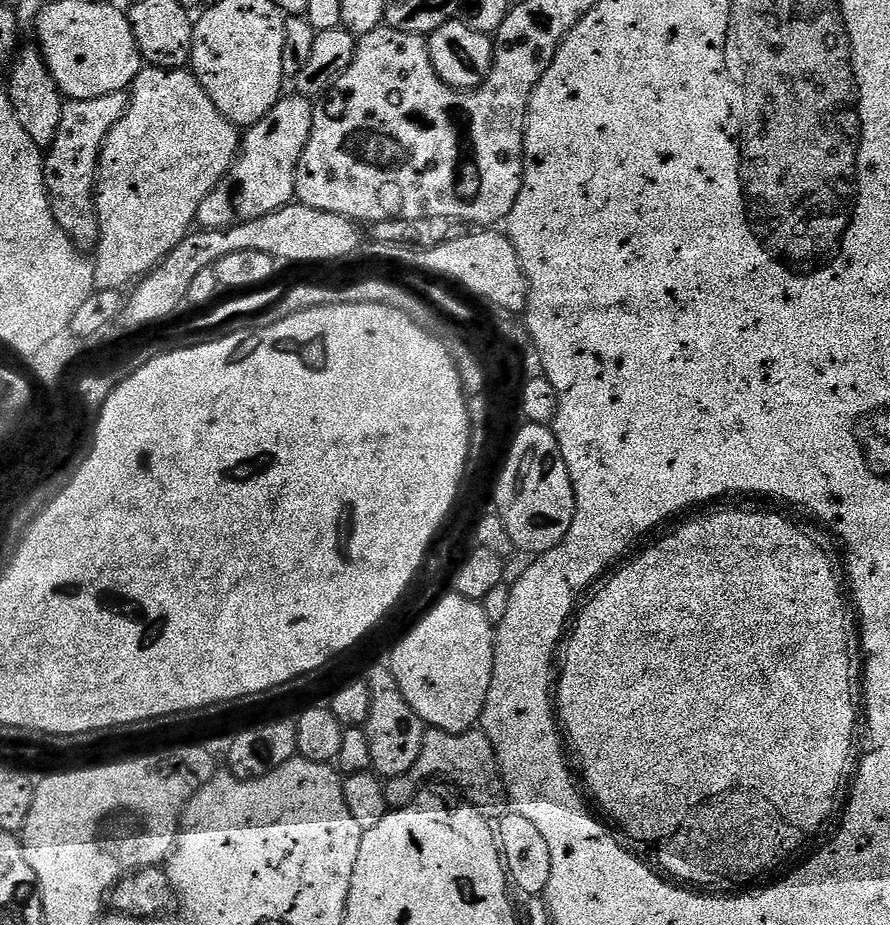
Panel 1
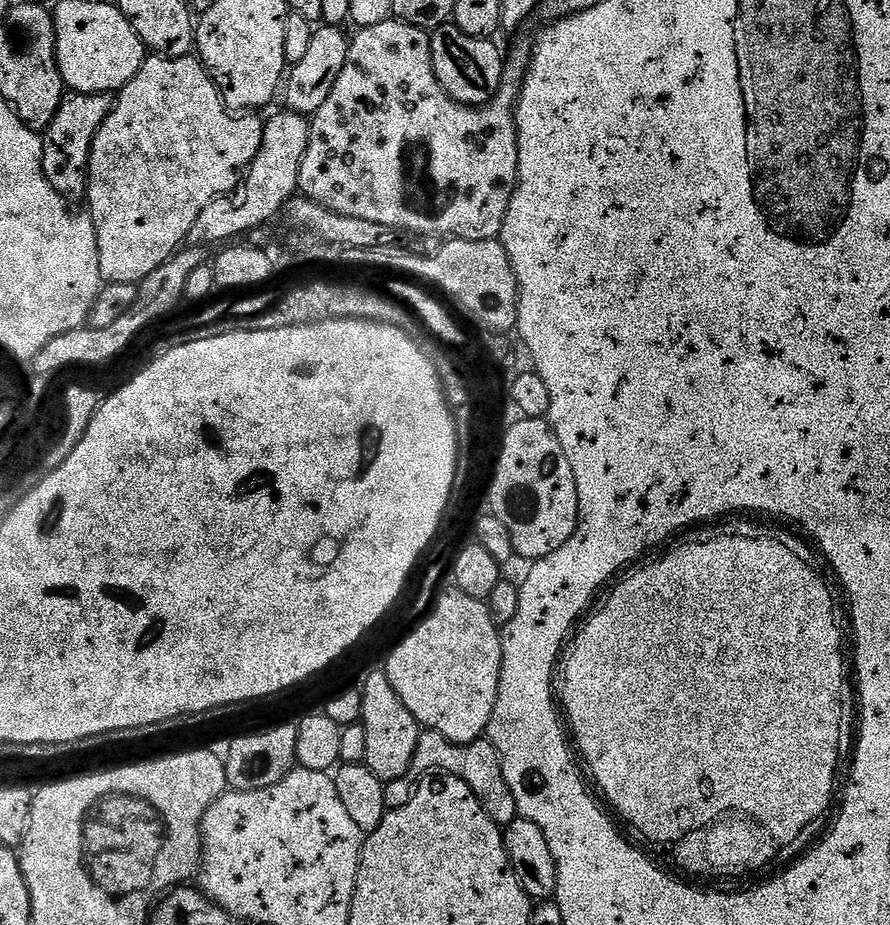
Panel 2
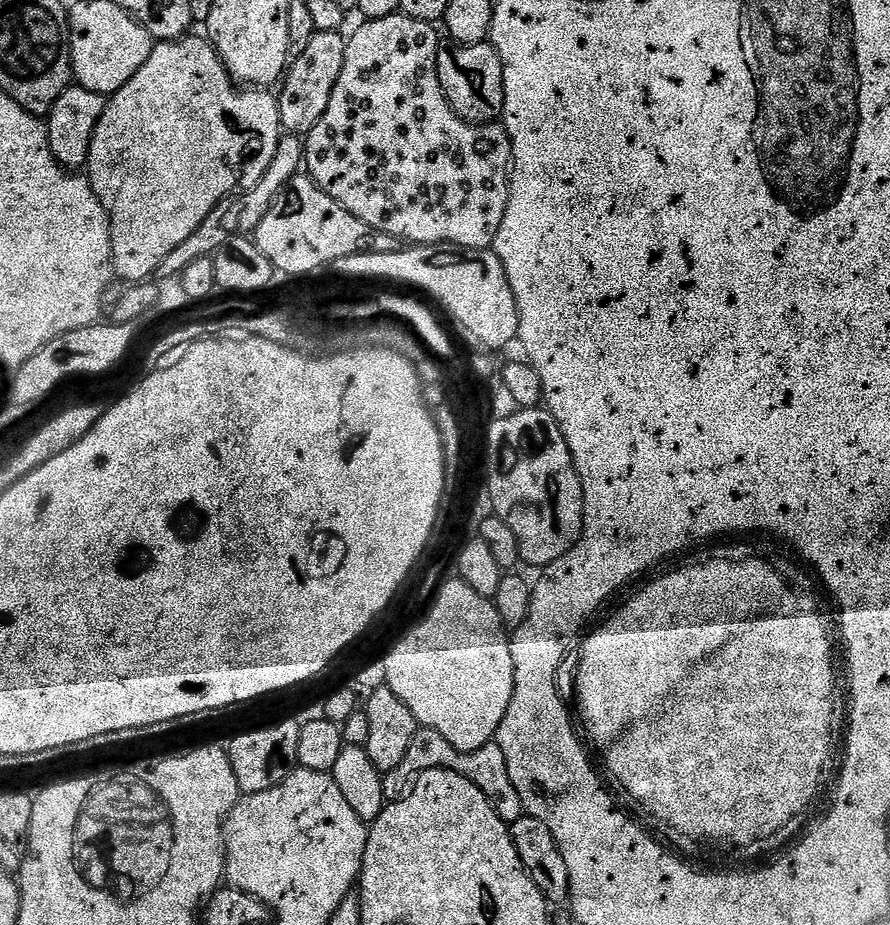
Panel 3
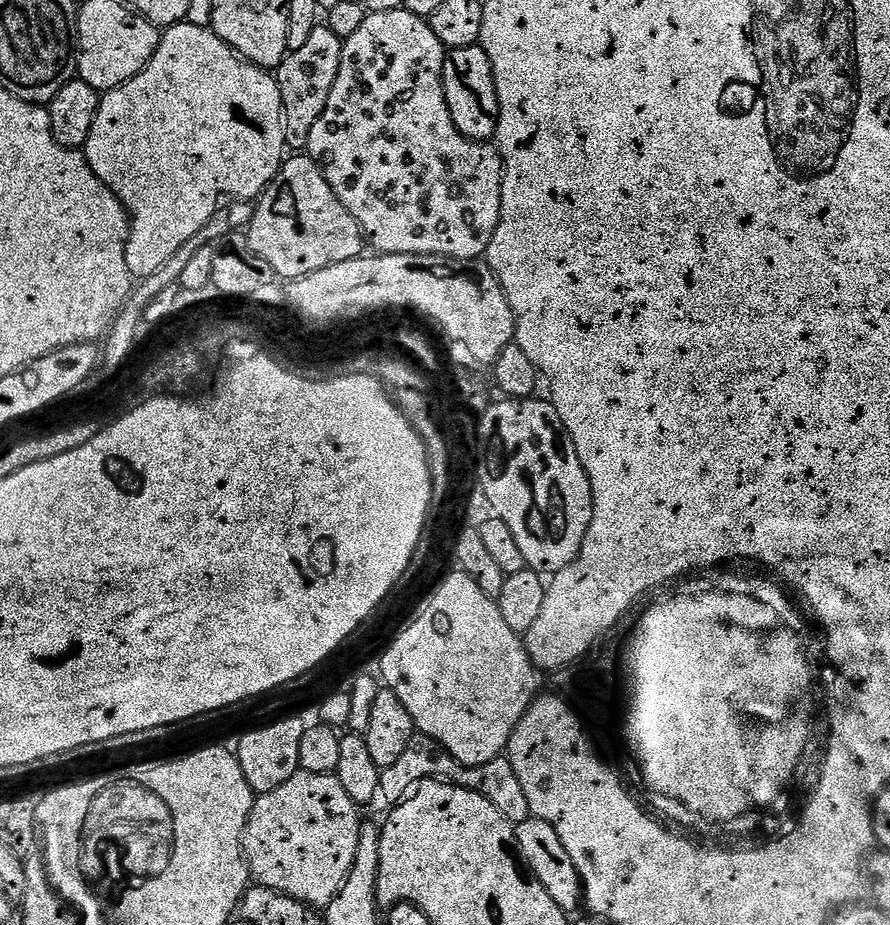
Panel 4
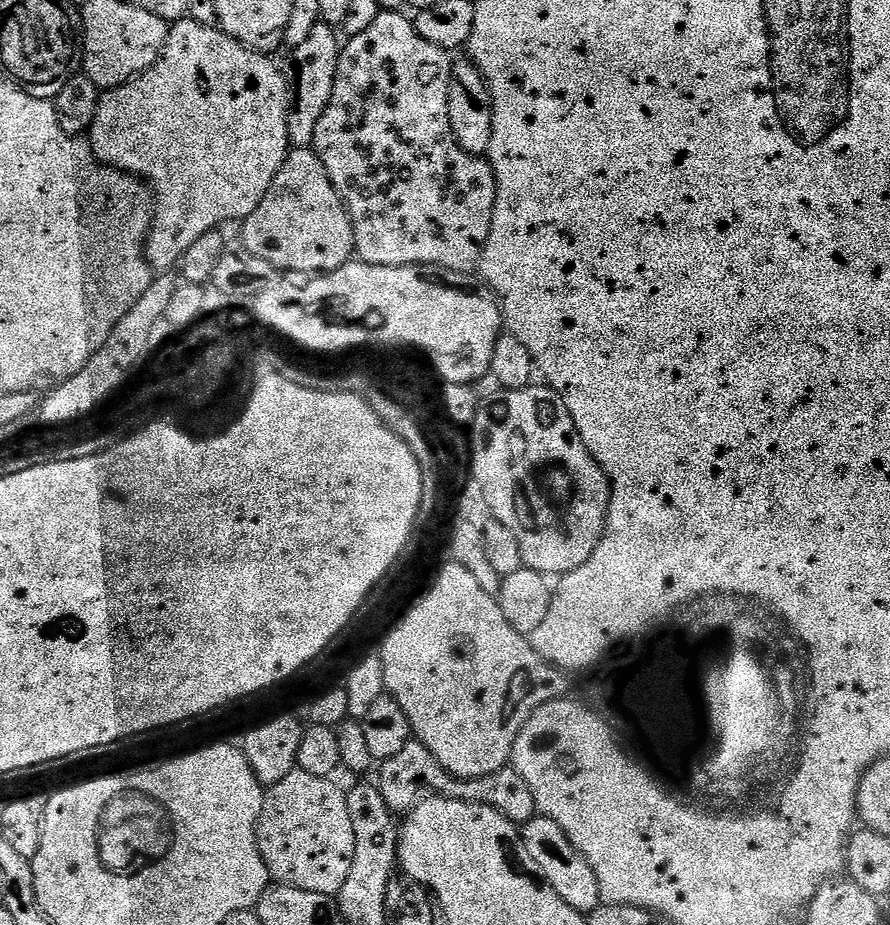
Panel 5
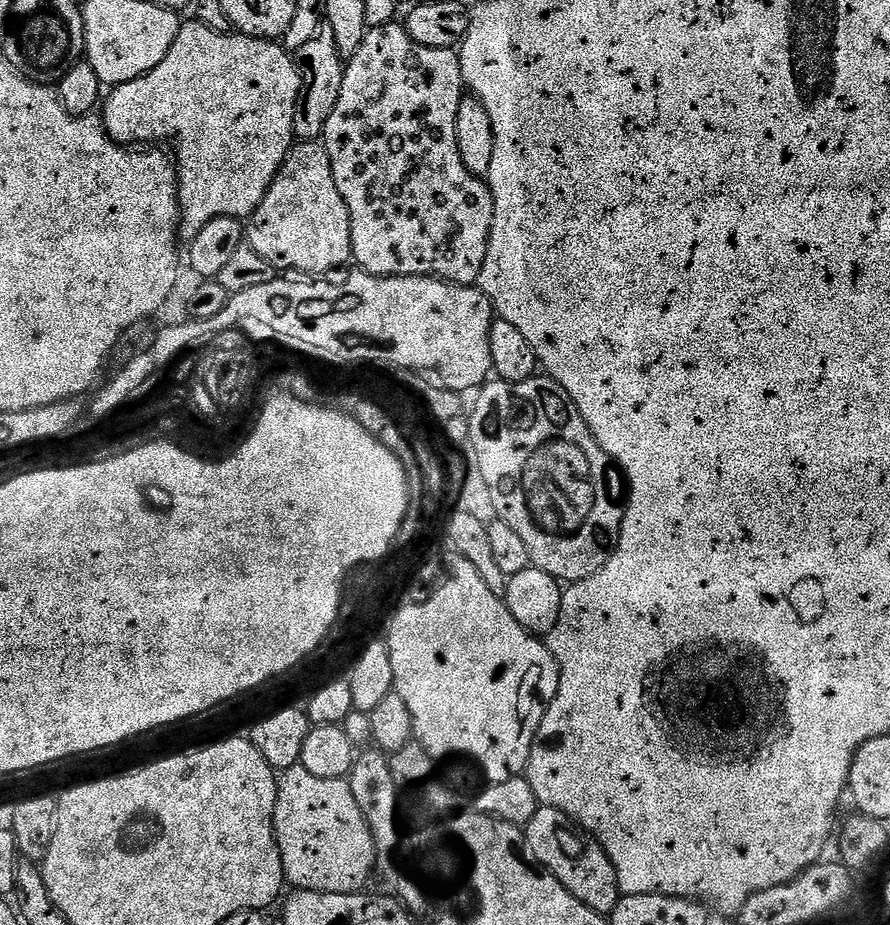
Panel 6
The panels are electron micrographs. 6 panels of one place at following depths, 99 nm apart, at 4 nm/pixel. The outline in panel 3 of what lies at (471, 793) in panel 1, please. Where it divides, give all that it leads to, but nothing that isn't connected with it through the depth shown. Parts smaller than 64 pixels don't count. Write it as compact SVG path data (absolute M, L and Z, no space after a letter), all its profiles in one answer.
M417 727L414 739L410 741L410 747L406 749L406 758L402 758L402 762L398 762L394 770L383 773L385 801L401 800L412 791L416 777L421 776L426 770L435 768L454 770L454 774L462 774L462 778L470 778L470 782L474 782L474 786L478 786L478 790L486 794L490 806L494 806L498 818L502 818L504 824L511 826L514 822L518 822L518 818L525 816L522 798L518 798L518 790L506 766L506 757L502 755L502 746L493 742L473 752L463 752L450 746L450 742L446 742L446 738L438 734L438 730L421 727Z

